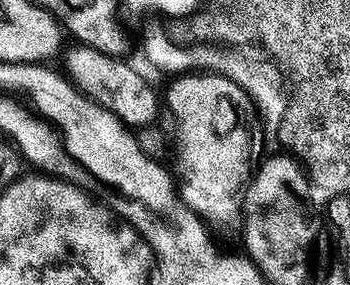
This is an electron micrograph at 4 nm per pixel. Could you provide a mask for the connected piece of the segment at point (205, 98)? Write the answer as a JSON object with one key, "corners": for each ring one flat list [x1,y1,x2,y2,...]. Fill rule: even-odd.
{"corners":[[188,72,180,73,183,79,180,82,178,77,172,77,170,82,175,85,175,90,169,86,165,90,165,106,171,109,173,117,179,121,179,174,181,181,177,189,179,197,187,206,196,210,200,217,205,220,211,218,235,218,241,214,241,203,244,197,244,189,253,174,253,164,251,166,251,134,243,126,235,126,228,134,219,134,215,127,215,117,219,114,219,101,228,98,231,102,236,102,243,110,252,109,250,96,243,91,236,83,231,82,221,74,208,72]]}

